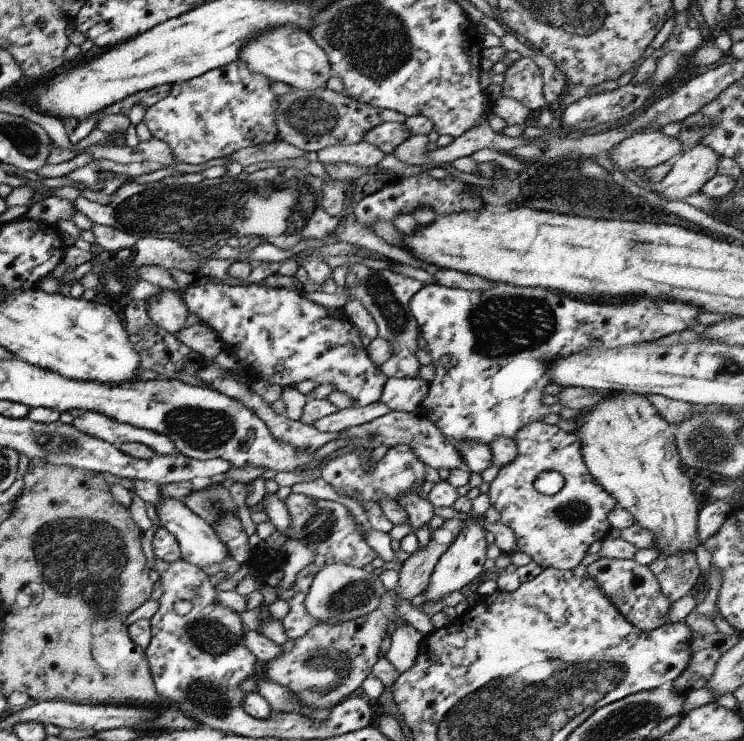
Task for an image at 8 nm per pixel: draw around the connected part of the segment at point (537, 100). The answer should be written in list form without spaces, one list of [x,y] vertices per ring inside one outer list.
[[[521,57],[503,73],[500,94],[512,98],[528,108],[529,111],[547,105],[542,93],[541,71],[537,65],[527,57]]]

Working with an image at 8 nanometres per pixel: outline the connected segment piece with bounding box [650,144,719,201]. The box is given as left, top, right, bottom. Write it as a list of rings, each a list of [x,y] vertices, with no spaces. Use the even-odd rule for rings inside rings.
[[[693,145],[677,156],[672,169],[660,181],[651,183],[650,188],[676,201],[699,193],[703,184],[716,174],[718,158],[718,154],[708,146]]]

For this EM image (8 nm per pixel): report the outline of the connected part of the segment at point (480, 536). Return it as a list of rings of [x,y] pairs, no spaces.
[[[474,512],[476,519],[462,521],[462,527],[456,539],[448,546],[448,549],[436,560],[428,585],[426,586],[424,602],[437,600],[454,590],[459,590],[465,584],[469,584],[479,572],[483,571],[483,562],[486,559],[485,529],[479,525],[480,519]]]

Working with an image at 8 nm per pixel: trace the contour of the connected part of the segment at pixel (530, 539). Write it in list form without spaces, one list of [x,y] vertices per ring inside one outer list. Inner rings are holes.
[[[531,421],[523,428],[517,430],[512,436],[515,443],[516,455],[512,461],[500,466],[495,478],[488,484],[486,494],[490,506],[500,514],[501,524],[508,526],[516,540],[516,550],[529,555],[541,568],[551,567],[571,571],[581,562],[586,555],[587,548],[607,537],[611,528],[607,517],[613,507],[617,506],[616,500],[598,484],[589,474],[581,458],[579,441],[573,432],[568,433],[557,428],[556,425]],[[543,471],[555,471],[563,477],[563,484],[552,495],[544,495],[535,490],[533,481]]]

